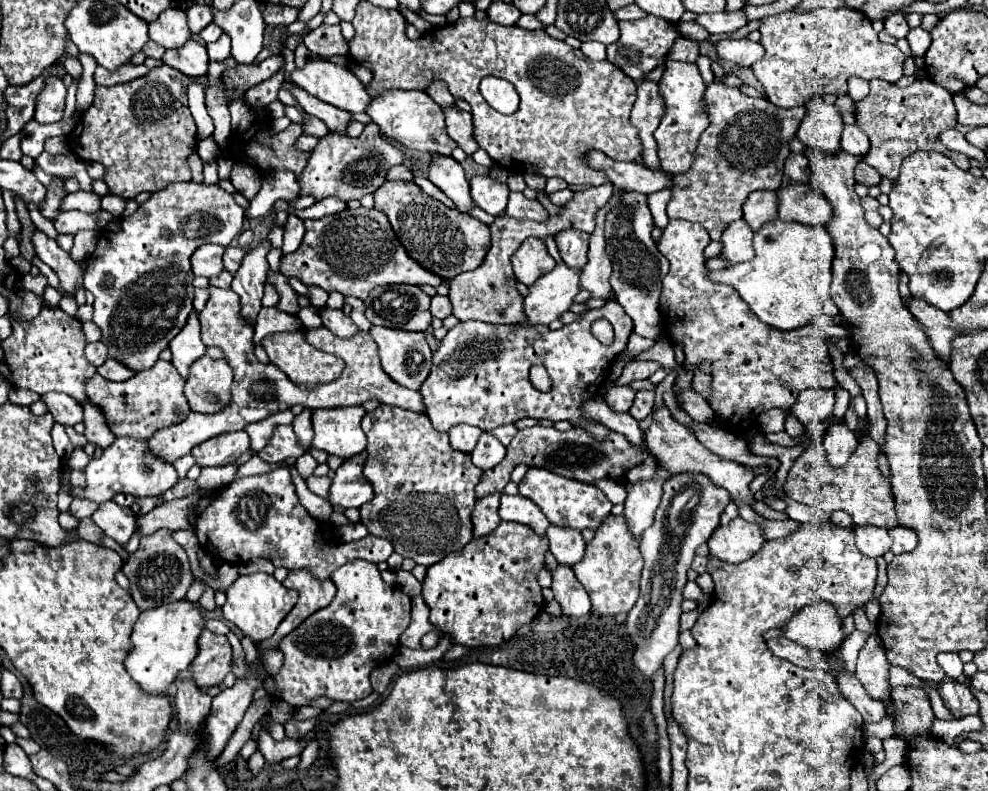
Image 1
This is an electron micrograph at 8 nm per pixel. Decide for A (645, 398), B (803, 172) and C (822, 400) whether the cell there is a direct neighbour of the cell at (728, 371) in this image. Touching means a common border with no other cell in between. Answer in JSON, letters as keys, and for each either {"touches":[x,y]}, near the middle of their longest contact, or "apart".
{"A":"apart","B":"apart","C":{"touches":[805,389]}}

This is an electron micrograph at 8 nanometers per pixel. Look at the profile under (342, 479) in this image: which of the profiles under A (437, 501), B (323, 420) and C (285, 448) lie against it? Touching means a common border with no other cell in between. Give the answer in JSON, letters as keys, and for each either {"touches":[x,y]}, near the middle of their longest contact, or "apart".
{"A":{"touches":[367,480]},"B":{"touches":[353,456]},"C":"apart"}

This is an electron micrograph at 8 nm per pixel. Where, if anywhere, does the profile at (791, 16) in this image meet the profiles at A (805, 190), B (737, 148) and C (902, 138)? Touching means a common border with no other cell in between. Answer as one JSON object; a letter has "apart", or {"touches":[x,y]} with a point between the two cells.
{"A":"apart","B":{"touches":[781,107]},"C":{"touches":[882,79]}}

